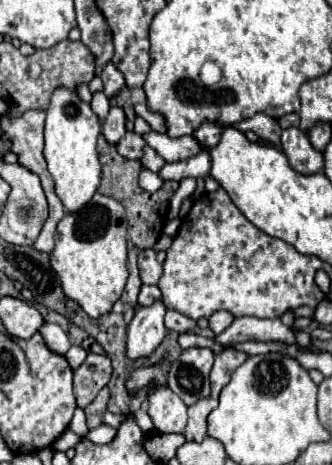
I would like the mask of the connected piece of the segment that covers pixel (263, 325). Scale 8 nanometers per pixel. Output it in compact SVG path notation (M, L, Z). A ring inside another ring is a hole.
M240 317L220 335L214 337L220 345L232 347L244 341L284 341L296 343L294 331L286 327L280 319L260 319L260 317Z

